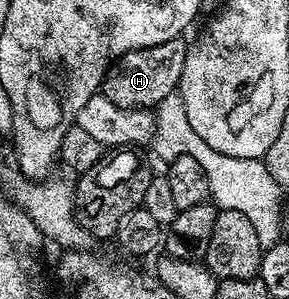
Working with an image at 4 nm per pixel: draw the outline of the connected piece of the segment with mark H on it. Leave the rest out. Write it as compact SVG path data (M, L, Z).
M177 38L142 50L127 52L121 56L104 75L103 96L128 112L136 109L155 109L167 95L175 93L180 86L182 66L188 57L189 45Z

